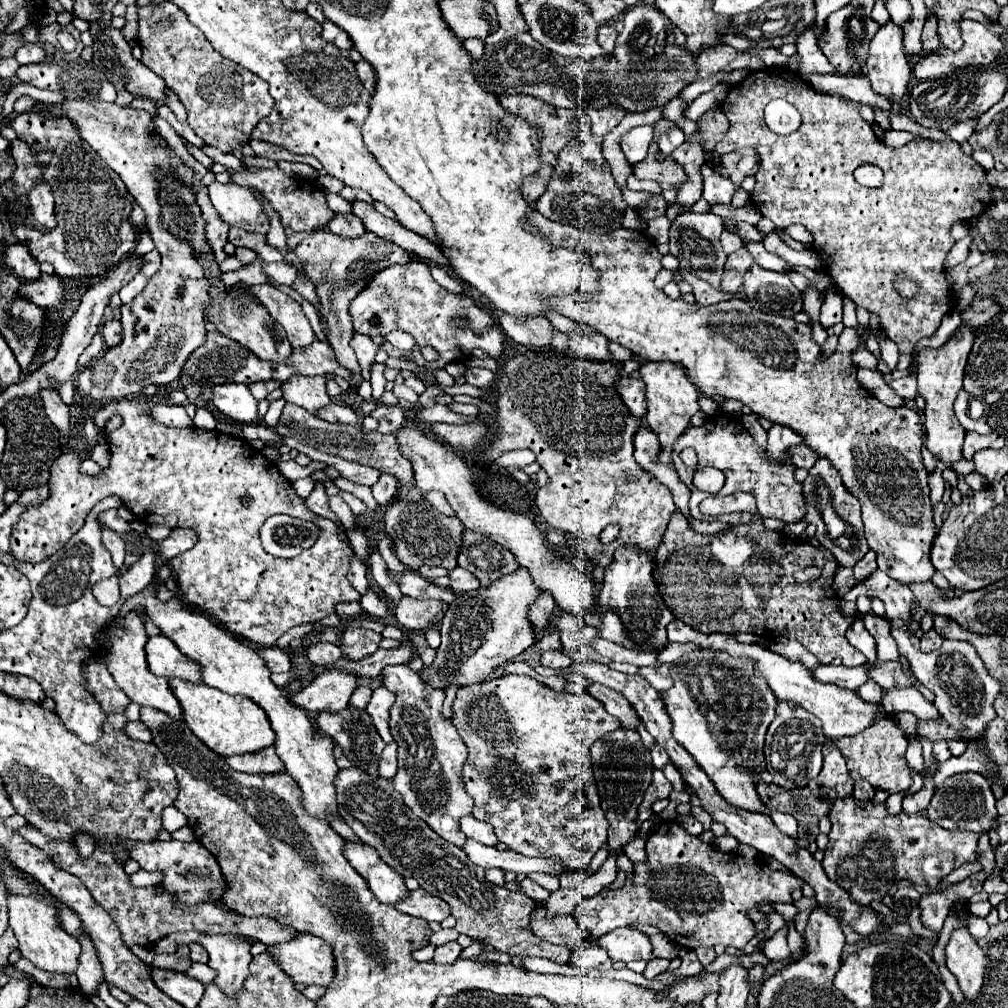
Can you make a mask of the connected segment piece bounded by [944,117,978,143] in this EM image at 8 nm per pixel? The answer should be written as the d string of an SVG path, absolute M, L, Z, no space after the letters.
M978 117L968 119L968 121L960 121L960 123L952 125L950 129L946 129L944 133L946 133L948 139L952 139L952 141L956 141L956 143L964 143L964 141L968 141L968 137L976 131L976 125L978 125Z

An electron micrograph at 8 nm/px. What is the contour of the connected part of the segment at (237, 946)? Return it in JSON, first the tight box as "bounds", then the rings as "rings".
{"bounds":[154,931,252,995],"rings":[[[186,931],[186,933],[172,933],[172,935],[166,935],[162,937],[160,941],[154,943],[154,953],[174,953],[176,947],[180,943],[200,943],[204,945],[204,949],[208,951],[210,955],[210,961],[208,965],[212,969],[218,971],[218,977],[216,977],[216,985],[220,985],[220,989],[224,989],[224,993],[232,995],[236,991],[240,991],[244,979],[248,977],[248,963],[252,959],[250,955],[250,941],[240,935],[240,933],[222,933],[222,935],[210,935],[210,933],[200,933],[200,931]]]}

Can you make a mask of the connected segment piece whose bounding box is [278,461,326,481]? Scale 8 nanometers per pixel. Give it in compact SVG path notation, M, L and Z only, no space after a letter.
M280 461L278 463L278 469L280 469L280 473L288 479L288 481L296 481L296 479L300 479L300 477L310 477L316 469L324 469L326 465L320 465L320 463L310 463L310 465L306 465L306 467L300 467L300 465L292 465L292 461Z

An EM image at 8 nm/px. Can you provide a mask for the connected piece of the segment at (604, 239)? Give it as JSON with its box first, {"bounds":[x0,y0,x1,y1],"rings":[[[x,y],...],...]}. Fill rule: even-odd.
{"bounds":[526,209,936,585],"rings":[[[536,209],[528,211],[526,215],[526,221],[542,231],[544,239],[550,245],[572,249],[576,253],[588,253],[592,267],[600,273],[594,293],[578,291],[560,297],[544,297],[554,311],[580,325],[596,329],[598,333],[632,351],[640,359],[682,363],[688,379],[702,395],[736,399],[750,407],[754,415],[800,433],[804,437],[804,443],[818,457],[826,457],[830,461],[830,465],[842,477],[844,487],[860,501],[864,535],[870,549],[876,553],[878,569],[886,571],[900,585],[924,583],[932,579],[934,565],[930,563],[930,549],[936,535],[936,525],[932,519],[932,503],[928,497],[928,471],[922,465],[920,457],[920,447],[924,443],[922,419],[912,409],[890,409],[882,405],[872,395],[868,395],[864,387],[858,385],[852,353],[866,347],[866,343],[860,341],[860,329],[844,329],[838,337],[836,353],[828,359],[820,359],[820,347],[812,339],[810,325],[778,315],[760,313],[752,309],[746,301],[738,299],[702,307],[696,303],[690,305],[684,299],[670,299],[668,295],[664,295],[664,291],[654,287],[654,277],[662,269],[662,255],[642,231],[622,227],[604,235],[596,235],[566,223],[550,221],[542,217]]]}

